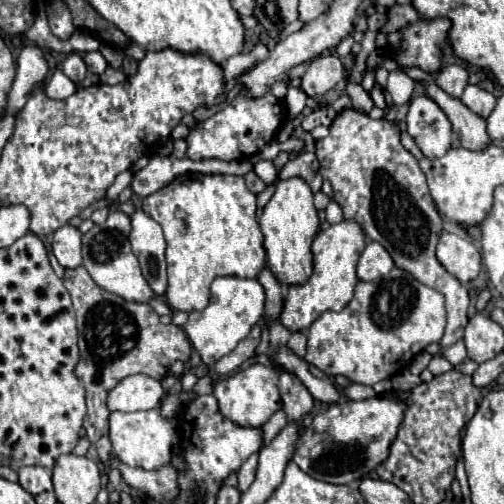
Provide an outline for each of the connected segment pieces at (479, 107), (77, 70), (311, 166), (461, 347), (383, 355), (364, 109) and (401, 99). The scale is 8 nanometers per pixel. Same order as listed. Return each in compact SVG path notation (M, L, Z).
M467 85L463 95L461 95L461 103L467 105L473 113L487 117L493 111L493 107L497 105L497 99L495 99L493 93L479 89L477 85Z
M71 53L71 55L63 61L61 71L63 71L63 73L65 73L73 83L83 81L83 79L85 79L85 75L87 75L87 67L85 67L83 59L81 59L77 53Z
M303 151L297 157L289 159L289 163L279 171L279 179L291 179L291 177L301 177L303 181L307 181L311 191L319 191L323 177L319 175L319 163L315 159L315 153Z
M459 339L455 345L447 347L447 349L441 349L441 353L445 355L445 359L449 359L453 365L459 365L465 357L467 357L467 351L465 351L465 343L463 339Z
M395 267L389 275L379 281L359 281L355 297L341 311L325 311L307 333L307 355L305 361L321 369L323 373L335 377L345 375L353 383L375 385L377 381L389 379L401 373L417 353L421 353L429 343L439 343L445 331L445 303L443 295L423 283L419 283L411 273Z
M347 81L347 87L345 87L345 95L351 97L351 103L353 103L353 109L361 111L361 113L369 113L373 109L373 101L369 97L369 93L355 81Z
M391 71L387 79L387 91L397 105L405 105L413 93L413 79L407 77L403 71Z

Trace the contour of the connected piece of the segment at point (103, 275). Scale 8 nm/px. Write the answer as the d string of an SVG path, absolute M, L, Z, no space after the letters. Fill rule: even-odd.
M121 209L109 211L109 217L103 225L93 225L93 229L83 235L83 267L89 271L93 281L105 291L121 295L123 299L129 301L147 303L153 297L153 291L145 283L139 269L139 261L131 251L129 231L131 231L131 217L125 215Z

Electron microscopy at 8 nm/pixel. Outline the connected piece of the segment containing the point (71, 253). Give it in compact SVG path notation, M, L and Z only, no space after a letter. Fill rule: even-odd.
M65 225L53 235L53 255L61 263L61 267L77 267L81 265L81 231L77 227Z

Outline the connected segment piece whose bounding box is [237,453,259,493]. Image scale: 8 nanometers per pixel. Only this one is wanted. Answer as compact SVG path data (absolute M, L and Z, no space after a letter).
M253 453L241 467L239 467L239 471L237 471L237 475L239 475L239 485L237 485L237 489L241 491L241 493L245 493L249 487L251 487L251 483L255 481L255 473L257 473L257 453Z

